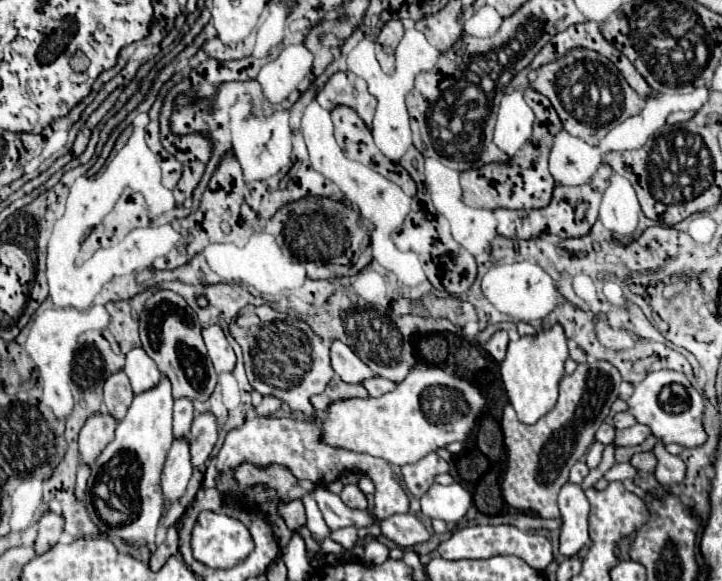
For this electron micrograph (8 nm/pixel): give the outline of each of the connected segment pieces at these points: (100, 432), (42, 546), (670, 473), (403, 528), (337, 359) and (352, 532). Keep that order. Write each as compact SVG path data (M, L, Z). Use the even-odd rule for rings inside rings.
M108 413L92 415L80 431L80 439L78 439L80 463L92 467L92 463L98 459L102 449L114 439L114 429L116 429L116 421Z
M44 513L42 519L38 521L38 539L36 539L36 555L46 553L50 547L54 547L64 531L64 519L62 515L54 513Z
M658 443L654 447L654 455L658 459L658 465L656 465L656 471L654 471L654 477L658 479L658 483L662 487L670 487L670 485L676 485L684 479L686 475L686 465L680 457L676 455L670 455L662 443Z
M392 515L380 523L382 535L392 539L401 548L411 547L416 542L425 542L431 534L414 515ZM410 533L410 535L408 535ZM408 535L408 539L406 539Z
M334 341L330 349L330 359L336 375L346 383L364 383L366 379L372 379L374 373L368 365L364 365L348 345L342 341Z
M344 527L344 529L332 531L330 539L336 541L344 551L350 551L358 541L358 529L356 527Z

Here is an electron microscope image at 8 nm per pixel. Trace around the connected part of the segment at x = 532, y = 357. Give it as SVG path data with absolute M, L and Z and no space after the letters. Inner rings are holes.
M554 325L548 331L540 331L536 337L520 337L514 343L508 343L506 359L500 367L502 383L508 393L512 407L522 423L532 425L544 417L558 401L558 385L564 377L564 363L568 359L566 335L560 325Z

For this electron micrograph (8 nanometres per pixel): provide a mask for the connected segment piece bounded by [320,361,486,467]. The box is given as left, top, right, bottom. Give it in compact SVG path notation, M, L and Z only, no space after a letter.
M422 361L394 391L382 397L332 403L320 429L324 431L324 441L332 447L348 447L350 451L382 457L402 467L420 461L448 443L466 441L484 409L486 399L478 387Z

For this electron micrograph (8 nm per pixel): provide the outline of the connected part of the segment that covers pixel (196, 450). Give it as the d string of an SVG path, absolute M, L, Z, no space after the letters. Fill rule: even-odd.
M210 413L198 415L192 423L192 435L190 435L190 461L194 467L206 463L216 439L218 439L218 425L214 415Z

